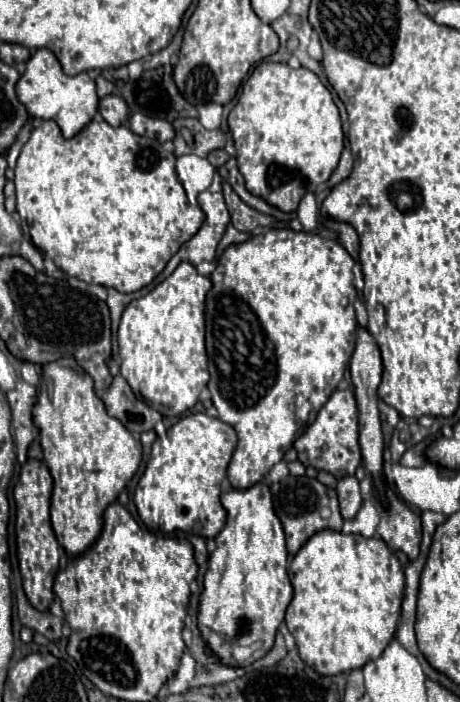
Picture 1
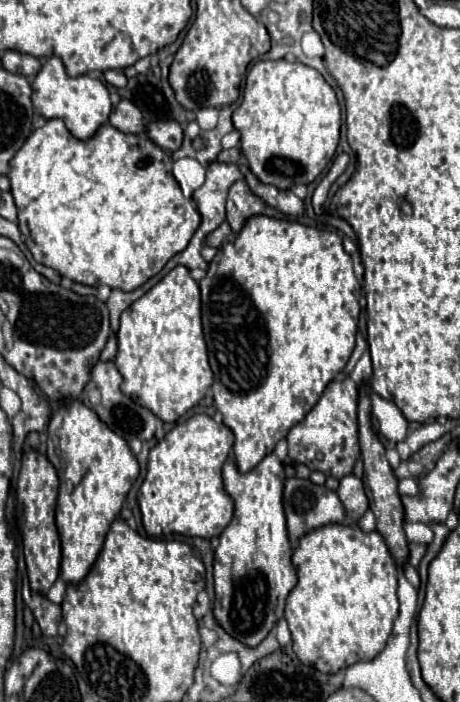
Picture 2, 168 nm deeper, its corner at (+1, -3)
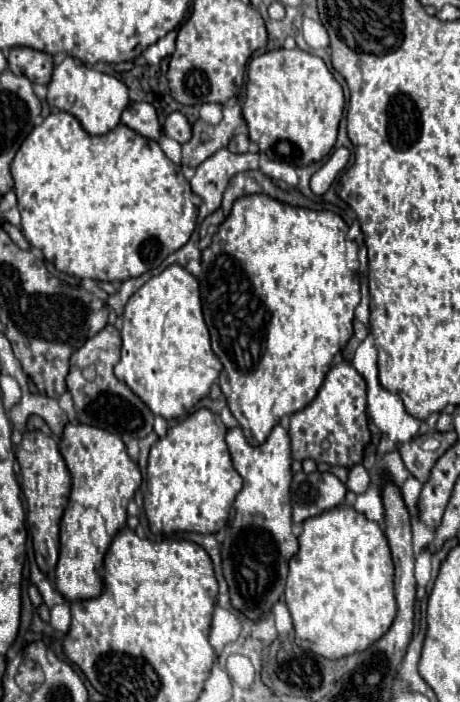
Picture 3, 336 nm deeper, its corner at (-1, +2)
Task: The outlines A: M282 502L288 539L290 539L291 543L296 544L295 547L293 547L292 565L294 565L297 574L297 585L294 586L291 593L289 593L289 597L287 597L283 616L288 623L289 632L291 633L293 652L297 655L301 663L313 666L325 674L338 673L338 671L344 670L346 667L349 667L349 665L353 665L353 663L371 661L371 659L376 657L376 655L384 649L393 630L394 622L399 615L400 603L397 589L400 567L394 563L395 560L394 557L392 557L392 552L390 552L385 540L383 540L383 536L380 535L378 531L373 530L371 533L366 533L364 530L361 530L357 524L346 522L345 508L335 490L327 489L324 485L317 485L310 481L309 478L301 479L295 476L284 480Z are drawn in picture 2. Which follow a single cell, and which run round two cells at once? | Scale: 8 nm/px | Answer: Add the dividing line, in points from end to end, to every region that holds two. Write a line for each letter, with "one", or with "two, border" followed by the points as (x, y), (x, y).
A: two, border (346, 522), (321, 525), (309, 530), (295, 543)

